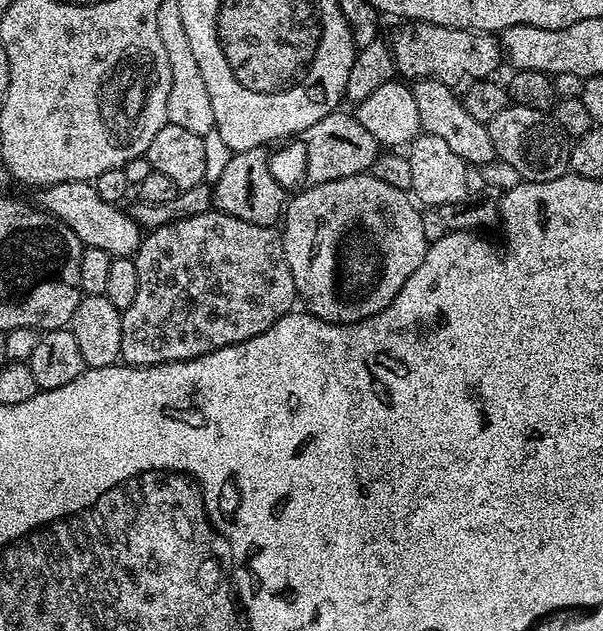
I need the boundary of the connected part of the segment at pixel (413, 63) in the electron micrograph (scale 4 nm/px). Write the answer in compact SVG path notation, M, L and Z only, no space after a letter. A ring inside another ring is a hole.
M418 21L398 24L395 36L389 39L395 70L404 80L432 79L456 89L487 81L505 59L498 34L490 31L467 31L463 27L446 27ZM404 75L404 76L403 76Z

